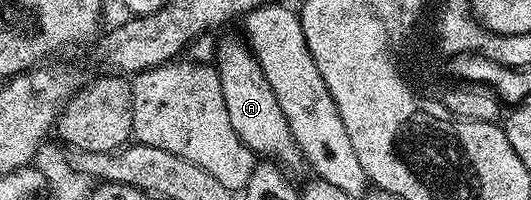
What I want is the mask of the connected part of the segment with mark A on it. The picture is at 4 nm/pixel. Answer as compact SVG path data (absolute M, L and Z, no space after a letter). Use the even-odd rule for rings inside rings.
M241 36L238 37L226 37L219 43L216 61L229 122L240 139L259 158L277 161L279 165L293 171L298 164L303 164L302 151L294 141L288 119L284 119L284 111L280 111L280 103L276 103L276 95L268 79L264 79L264 71L255 59L254 52Z

